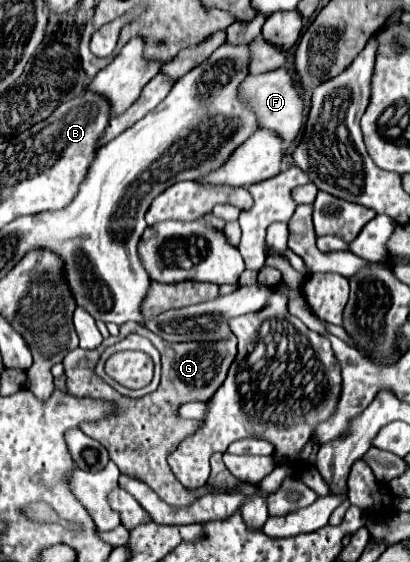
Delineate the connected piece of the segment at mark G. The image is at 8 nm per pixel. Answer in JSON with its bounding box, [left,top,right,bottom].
[64,323,236,507]

